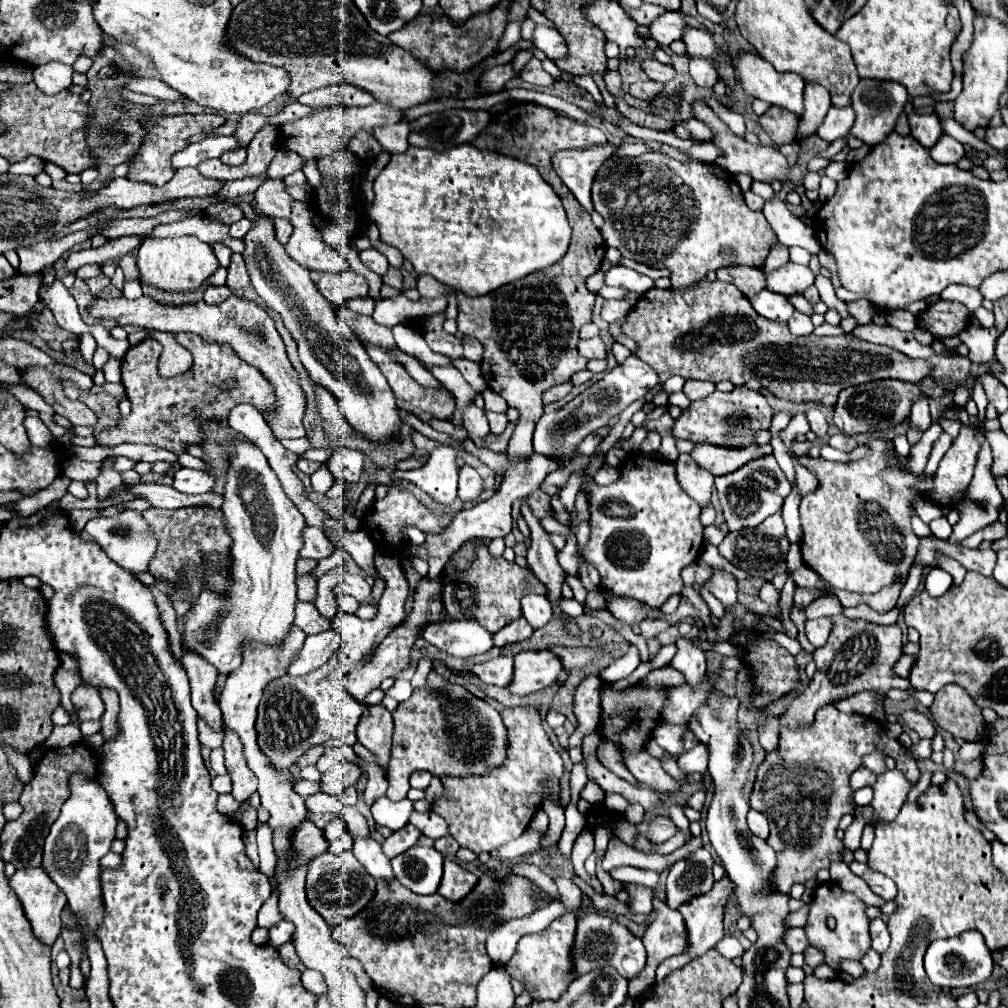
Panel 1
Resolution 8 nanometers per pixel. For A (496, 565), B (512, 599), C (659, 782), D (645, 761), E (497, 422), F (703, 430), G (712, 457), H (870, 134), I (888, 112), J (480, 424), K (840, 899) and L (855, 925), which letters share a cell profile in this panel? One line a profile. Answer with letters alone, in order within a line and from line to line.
A B
C D
E
F
G
H I
J
K L

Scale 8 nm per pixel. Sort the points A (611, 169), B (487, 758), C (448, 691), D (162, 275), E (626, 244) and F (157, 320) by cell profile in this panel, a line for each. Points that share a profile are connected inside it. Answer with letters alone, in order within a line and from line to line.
A E
B C
D
F

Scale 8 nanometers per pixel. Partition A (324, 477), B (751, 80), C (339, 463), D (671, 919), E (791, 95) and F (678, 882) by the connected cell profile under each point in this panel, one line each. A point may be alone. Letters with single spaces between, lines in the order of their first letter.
A
B E
C
D
F

